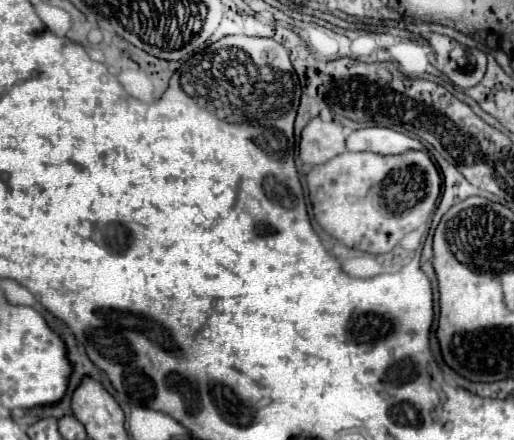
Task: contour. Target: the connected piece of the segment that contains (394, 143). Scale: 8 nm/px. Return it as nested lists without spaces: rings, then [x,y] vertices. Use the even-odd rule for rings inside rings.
[[[360,128],[352,132],[346,140],[346,148],[350,152],[366,152],[372,150],[376,154],[404,154],[410,150],[424,150],[422,142],[400,134],[390,128]]]

